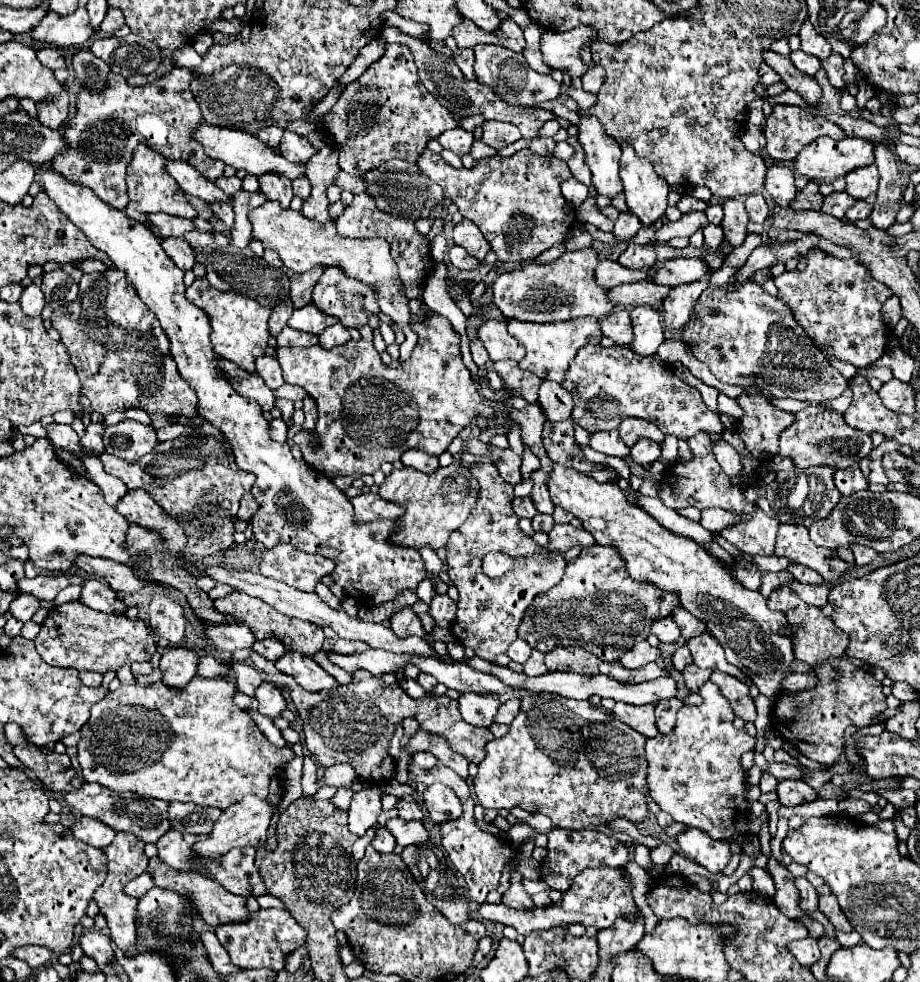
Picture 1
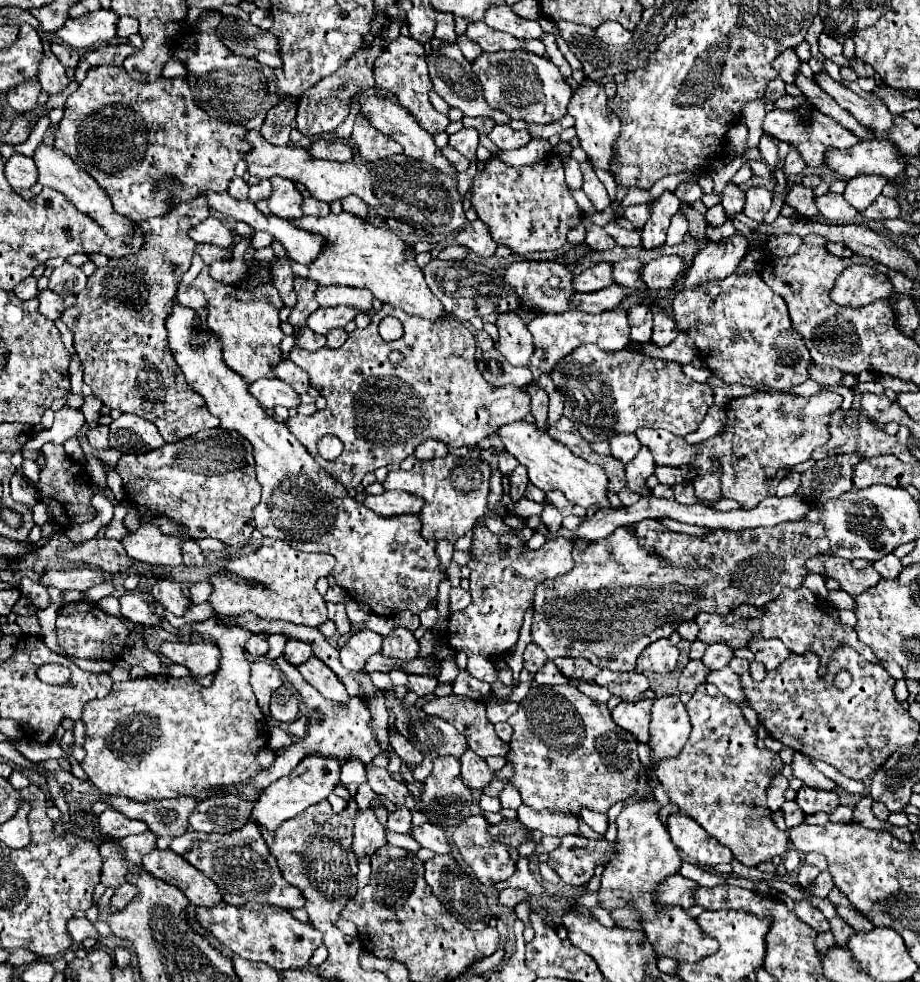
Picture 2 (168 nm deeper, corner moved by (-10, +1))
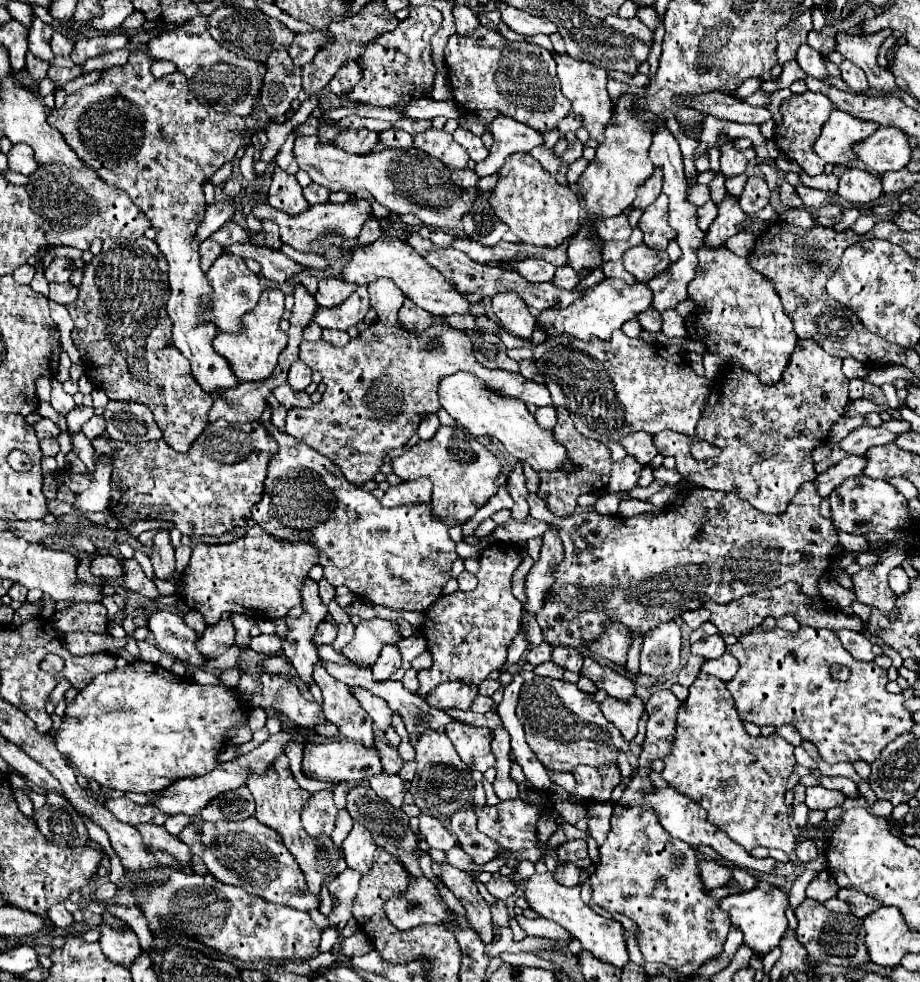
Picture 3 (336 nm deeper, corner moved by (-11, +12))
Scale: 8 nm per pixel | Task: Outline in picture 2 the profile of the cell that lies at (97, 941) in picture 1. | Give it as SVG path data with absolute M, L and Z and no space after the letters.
M73 917L71 921L69 921L69 933L71 933L71 937L73 937L73 941L85 941L85 939L89 939L89 937L93 937L95 941L99 941L101 937L99 937L99 933L97 933L97 929L93 927L93 923L89 923L85 917L83 919L77 919L77 917Z

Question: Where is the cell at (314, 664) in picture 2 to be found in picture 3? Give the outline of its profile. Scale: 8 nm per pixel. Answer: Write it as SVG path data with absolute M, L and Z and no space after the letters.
M322 664L314 668L314 680L322 690L322 710L324 716L336 724L342 736L362 742L368 748L374 746L372 742L372 718L368 712L358 704L358 700L350 694L350 688L338 680L334 680Z

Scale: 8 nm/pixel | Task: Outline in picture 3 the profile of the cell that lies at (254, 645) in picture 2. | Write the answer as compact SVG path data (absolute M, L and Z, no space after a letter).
M274 634L274 636L256 636L250 640L250 648L258 654L266 654L266 656L274 656L282 652L282 640Z

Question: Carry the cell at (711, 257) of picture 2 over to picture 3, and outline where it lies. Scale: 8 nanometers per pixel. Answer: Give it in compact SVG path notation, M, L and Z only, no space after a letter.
M726 194L726 198L718 204L718 216L714 218L714 222L706 232L706 246L710 248L724 246L724 242L738 232L744 220L746 220L746 214L738 206L738 200Z

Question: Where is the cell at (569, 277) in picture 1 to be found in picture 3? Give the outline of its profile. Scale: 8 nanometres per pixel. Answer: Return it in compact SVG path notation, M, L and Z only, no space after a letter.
M528 258L522 262L516 262L516 272L528 282L550 282L556 272L556 266L538 258Z

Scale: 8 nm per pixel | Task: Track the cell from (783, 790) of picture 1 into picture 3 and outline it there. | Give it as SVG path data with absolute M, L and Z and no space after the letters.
M814 786L806 790L806 806L810 810L830 810L836 806L842 806L846 796L836 790L826 790L822 786Z

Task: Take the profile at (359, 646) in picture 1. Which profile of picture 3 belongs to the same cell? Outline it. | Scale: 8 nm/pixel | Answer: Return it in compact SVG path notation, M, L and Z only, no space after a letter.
M380 618L362 620L356 626L354 640L342 650L342 654L358 666L372 666L374 660L380 656L382 646L396 644L398 640L402 640L402 634L396 622Z

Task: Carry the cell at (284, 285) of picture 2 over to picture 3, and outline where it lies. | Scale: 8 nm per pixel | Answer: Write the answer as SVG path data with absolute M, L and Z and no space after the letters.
M262 220L262 232L256 234L254 238L250 238L250 242L256 246L268 246L274 250L278 250L282 246L280 236L278 236L278 226L272 220Z

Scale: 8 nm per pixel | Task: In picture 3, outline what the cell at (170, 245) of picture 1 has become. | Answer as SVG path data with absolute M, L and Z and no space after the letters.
M250 242L232 244L226 252L242 256L242 258L254 258L262 266L262 274L270 282L276 282L276 284L284 284L284 282L292 280L296 274L302 274L308 270L306 266L284 256L280 250L272 250L272 248L264 248L264 246L252 246Z

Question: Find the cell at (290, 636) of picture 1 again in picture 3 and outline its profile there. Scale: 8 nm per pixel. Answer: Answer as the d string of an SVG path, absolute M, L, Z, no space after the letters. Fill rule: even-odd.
M252 526L246 536L230 544L196 544L190 564L180 576L182 588L178 590L178 596L190 608L196 608L208 626L232 612L246 616L271 613L271 618L266 620L278 620L284 618L290 608L300 604L300 584L314 564L318 564L318 552L310 544L280 542L278 538L266 534L260 526ZM257 594L262 595L261 600L256 598Z

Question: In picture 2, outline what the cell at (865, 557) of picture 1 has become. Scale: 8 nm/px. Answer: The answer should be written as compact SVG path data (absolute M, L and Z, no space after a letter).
M893 553L885 555L883 559L877 559L877 561L873 563L873 567L875 567L875 571L877 571L883 579L893 579L893 577L897 577L897 575L901 573L901 569L903 569L901 559L897 559Z

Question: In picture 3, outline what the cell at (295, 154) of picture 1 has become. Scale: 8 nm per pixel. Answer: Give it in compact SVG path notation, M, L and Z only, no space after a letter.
M350 128L348 132L342 132L342 136L336 138L336 144L338 148L350 154L370 154L378 148L378 132L372 132L368 128Z

